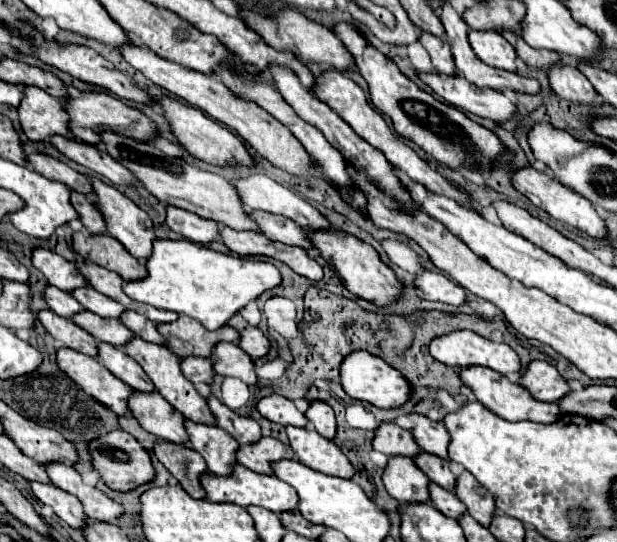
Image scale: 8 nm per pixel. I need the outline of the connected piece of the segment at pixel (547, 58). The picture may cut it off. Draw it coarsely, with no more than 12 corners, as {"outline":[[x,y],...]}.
{"outline":[[501,31],[517,57],[531,67],[551,67],[555,51],[527,45],[515,31]]}

